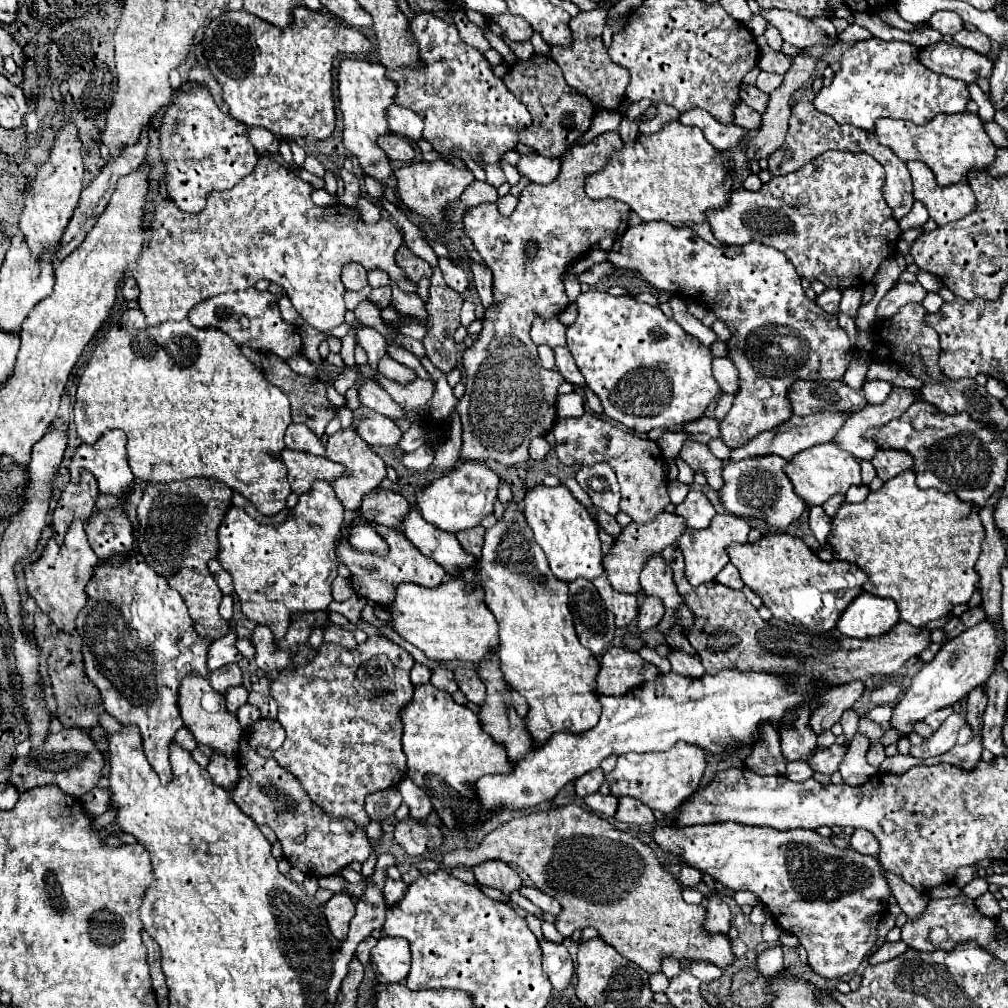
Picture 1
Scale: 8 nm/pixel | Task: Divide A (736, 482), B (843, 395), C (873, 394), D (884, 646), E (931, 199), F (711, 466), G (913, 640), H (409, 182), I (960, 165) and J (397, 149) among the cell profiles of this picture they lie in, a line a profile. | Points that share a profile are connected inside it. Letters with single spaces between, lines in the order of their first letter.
A
B
C
D G
E
F
H
I
J

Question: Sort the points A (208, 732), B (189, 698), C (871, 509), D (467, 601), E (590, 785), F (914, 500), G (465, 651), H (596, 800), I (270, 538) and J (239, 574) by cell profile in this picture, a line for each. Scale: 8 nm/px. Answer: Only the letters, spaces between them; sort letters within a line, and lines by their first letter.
A B
C F
D G
E
H
I J

